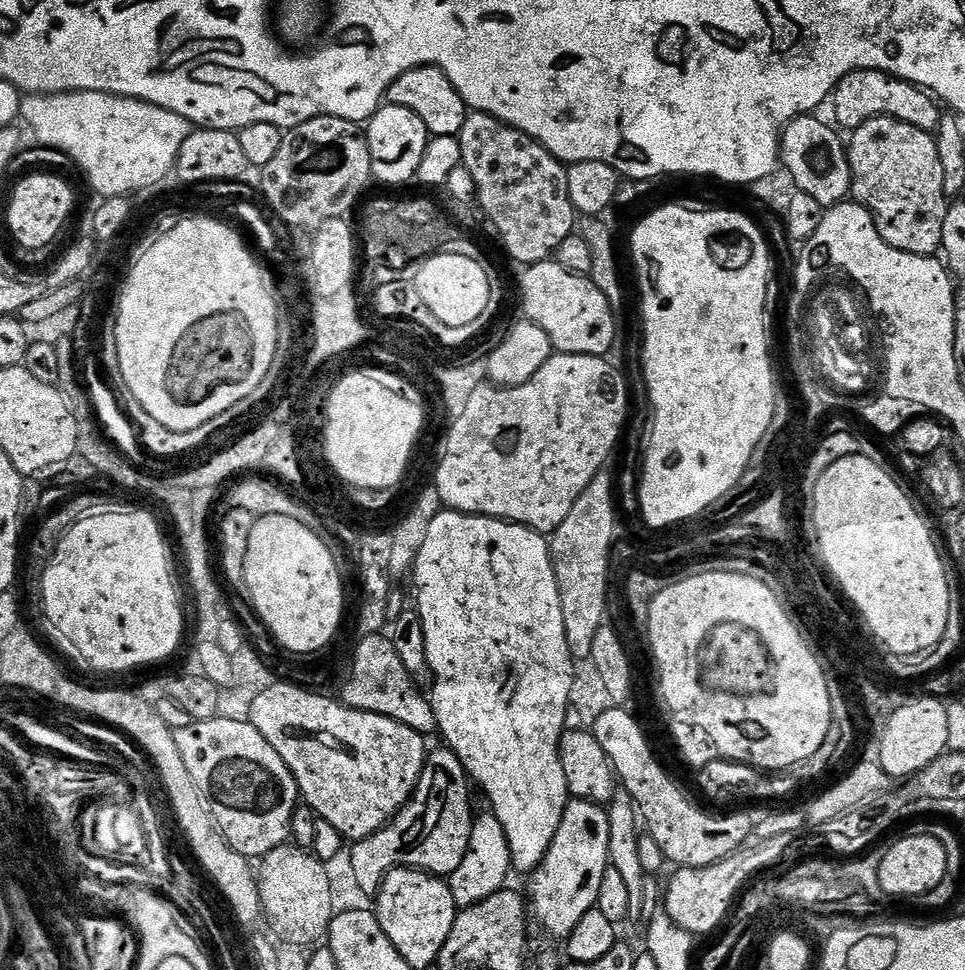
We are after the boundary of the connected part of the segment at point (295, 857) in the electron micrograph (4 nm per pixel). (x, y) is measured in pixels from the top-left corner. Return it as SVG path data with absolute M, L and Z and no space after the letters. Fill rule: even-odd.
M285 842L259 861L258 883L263 919L266 924L268 920L269 926L285 940L285 945L316 946L327 937L334 911L333 888L327 877L325 861L319 860L311 851Z

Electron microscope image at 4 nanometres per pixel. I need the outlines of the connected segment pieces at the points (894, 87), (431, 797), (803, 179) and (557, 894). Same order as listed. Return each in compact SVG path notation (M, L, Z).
M874 70L851 72L846 78L842 78L830 97L831 104L836 111L835 123L841 129L848 128L847 130L854 130L875 116L889 116L910 126L918 126L918 130L923 132L935 133L939 129L942 115L941 105L925 89L909 80L899 80L897 76Z
M447 746L432 748L428 757L424 759L422 770L412 796L402 806L402 810L393 816L384 828L380 828L374 835L367 836L365 840L357 840L351 845L351 864L357 887L362 890L365 898L375 897L379 892L384 875L395 868L418 868L432 873L433 876L447 878L451 876L458 866L462 866L462 858L466 858L466 850L470 846L470 830L474 819L472 812L472 796L468 793L470 777L465 772L462 762Z
M816 114L797 116L784 127L780 133L779 163L792 175L795 187L799 191L810 194L810 198L815 198L827 210L849 199L852 175L845 141L843 139L840 141L841 133L831 123L828 125L818 117Z
M569 799L566 810L562 814L562 822L558 822L558 834L554 834L554 842L550 842L550 850L546 850L546 854L533 872L530 874L532 880L528 884L528 892L526 891L527 899L530 901L530 916L536 924L548 936L553 936L554 939L560 942L567 941L568 935L574 930L574 926L578 926L578 922L582 919L591 908L595 908L596 899L598 898L598 889L602 887L602 874L606 874L606 870L610 867L608 855L610 854L610 822L608 821L608 813L601 805L595 804L592 800L577 800Z

